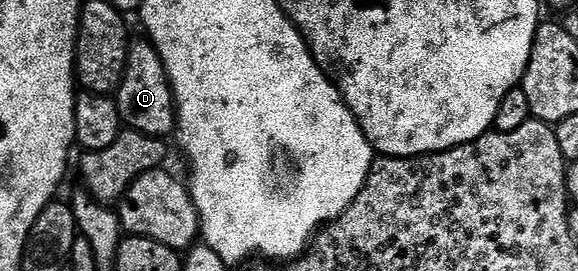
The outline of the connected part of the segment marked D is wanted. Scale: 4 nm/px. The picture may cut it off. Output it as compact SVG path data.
M133 41L128 47L128 60L124 63L124 76L120 79L120 85L114 94L114 101L120 110L120 117L131 129L141 130L143 134L168 136L173 133L176 124L176 107L172 96L172 85L168 83L168 74L164 71L164 65L160 54L151 41Z

